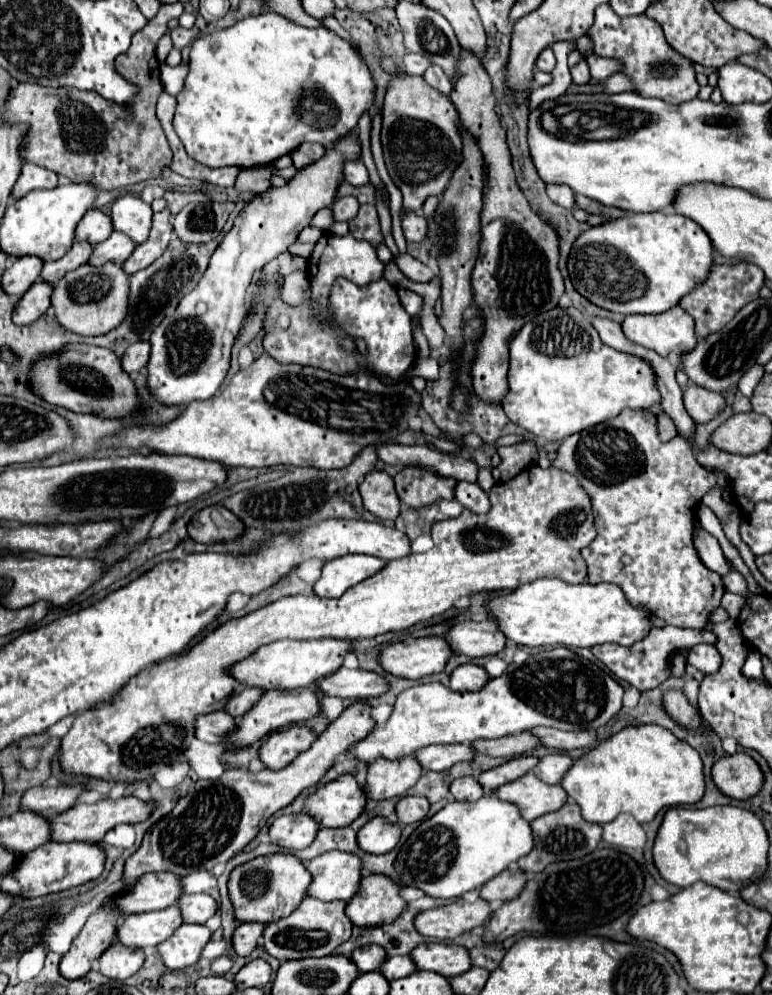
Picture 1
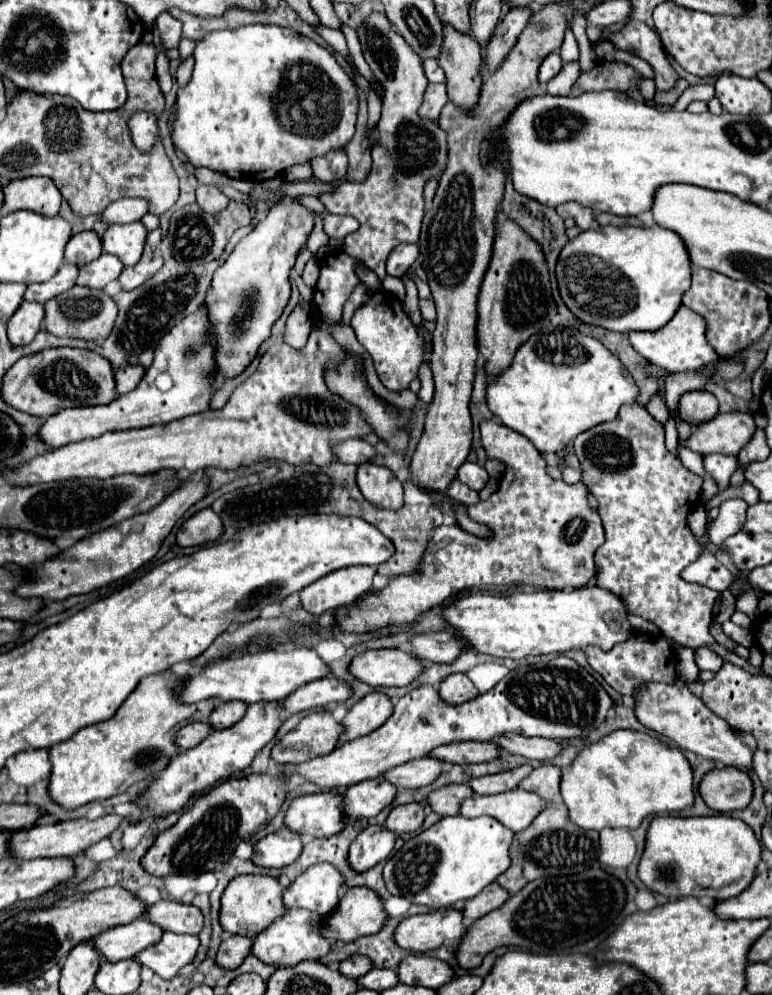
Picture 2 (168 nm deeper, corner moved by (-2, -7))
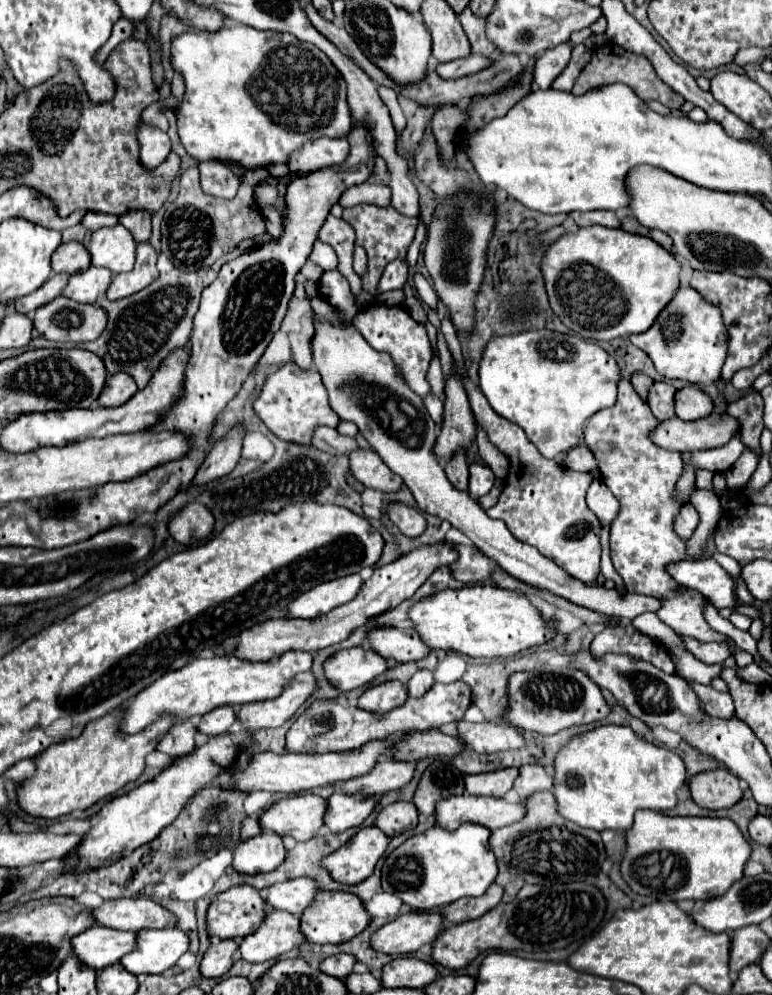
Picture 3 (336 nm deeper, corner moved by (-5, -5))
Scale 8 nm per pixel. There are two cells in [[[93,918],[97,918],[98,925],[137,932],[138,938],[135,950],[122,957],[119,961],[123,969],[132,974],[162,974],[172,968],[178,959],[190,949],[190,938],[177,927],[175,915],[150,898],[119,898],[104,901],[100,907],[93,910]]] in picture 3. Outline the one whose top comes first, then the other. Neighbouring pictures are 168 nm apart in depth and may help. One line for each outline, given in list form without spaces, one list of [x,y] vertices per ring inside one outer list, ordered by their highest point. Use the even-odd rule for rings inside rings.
[[[119,898],[104,901],[100,907],[93,910],[93,918],[98,925],[135,931],[163,929],[177,926],[175,915],[150,898]]]
[[[177,926],[140,930],[135,950],[119,961],[132,974],[162,974],[190,949],[190,938]]]

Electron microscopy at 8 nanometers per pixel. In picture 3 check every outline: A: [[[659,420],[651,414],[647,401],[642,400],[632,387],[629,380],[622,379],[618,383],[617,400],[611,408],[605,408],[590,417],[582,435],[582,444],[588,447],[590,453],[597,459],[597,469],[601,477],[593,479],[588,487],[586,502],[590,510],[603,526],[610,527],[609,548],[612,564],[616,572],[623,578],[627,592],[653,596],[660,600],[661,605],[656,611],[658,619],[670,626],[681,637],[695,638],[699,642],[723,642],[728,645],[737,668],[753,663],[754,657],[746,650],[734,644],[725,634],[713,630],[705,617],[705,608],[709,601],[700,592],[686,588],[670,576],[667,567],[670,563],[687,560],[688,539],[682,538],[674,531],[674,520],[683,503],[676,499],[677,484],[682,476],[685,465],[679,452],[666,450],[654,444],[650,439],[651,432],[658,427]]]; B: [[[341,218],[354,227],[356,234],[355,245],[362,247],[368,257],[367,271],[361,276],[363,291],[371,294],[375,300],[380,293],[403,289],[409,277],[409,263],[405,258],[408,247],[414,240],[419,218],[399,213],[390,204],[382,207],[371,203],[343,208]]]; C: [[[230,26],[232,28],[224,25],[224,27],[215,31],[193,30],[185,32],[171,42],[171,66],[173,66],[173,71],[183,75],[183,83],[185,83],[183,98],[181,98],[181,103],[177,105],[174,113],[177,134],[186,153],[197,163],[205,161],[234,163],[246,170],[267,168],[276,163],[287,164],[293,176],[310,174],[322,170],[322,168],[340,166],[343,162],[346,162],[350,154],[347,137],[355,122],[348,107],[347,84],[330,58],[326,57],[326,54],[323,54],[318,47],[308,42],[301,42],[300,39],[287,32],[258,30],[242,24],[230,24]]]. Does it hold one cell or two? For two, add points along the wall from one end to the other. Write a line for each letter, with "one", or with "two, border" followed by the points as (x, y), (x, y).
A: two, border (601, 477), (601, 481), (618, 503), (616, 515), (609, 525)
B: two, border (404, 259), (393, 259), (385, 267), (377, 283), (377, 288), (381, 292)
C: two, border (346, 137), (320, 136), (308, 140), (290, 156), (287, 163)

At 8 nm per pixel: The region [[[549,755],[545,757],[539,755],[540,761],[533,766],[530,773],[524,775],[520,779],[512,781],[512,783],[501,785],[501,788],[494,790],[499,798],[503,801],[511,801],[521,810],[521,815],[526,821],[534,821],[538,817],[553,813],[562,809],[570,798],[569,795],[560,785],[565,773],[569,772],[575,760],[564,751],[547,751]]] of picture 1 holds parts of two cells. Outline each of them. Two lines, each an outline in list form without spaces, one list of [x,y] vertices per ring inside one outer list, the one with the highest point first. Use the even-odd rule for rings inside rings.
[[[547,751],[545,757],[539,755],[540,761],[533,766],[533,774],[550,785],[560,784],[565,773],[569,772],[575,760],[564,751]]]
[[[533,772],[524,777],[501,785],[494,790],[503,801],[511,801],[521,810],[526,821],[534,821],[538,817],[562,809],[570,798],[560,784],[550,785],[534,776]]]

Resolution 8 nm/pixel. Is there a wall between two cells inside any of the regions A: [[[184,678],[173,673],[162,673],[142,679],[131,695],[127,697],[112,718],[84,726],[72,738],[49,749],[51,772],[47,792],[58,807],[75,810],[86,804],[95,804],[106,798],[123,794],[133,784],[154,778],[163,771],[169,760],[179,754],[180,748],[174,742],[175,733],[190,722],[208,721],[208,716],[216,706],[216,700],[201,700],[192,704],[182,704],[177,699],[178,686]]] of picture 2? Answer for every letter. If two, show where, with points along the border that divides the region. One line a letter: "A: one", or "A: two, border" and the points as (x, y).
A: one

